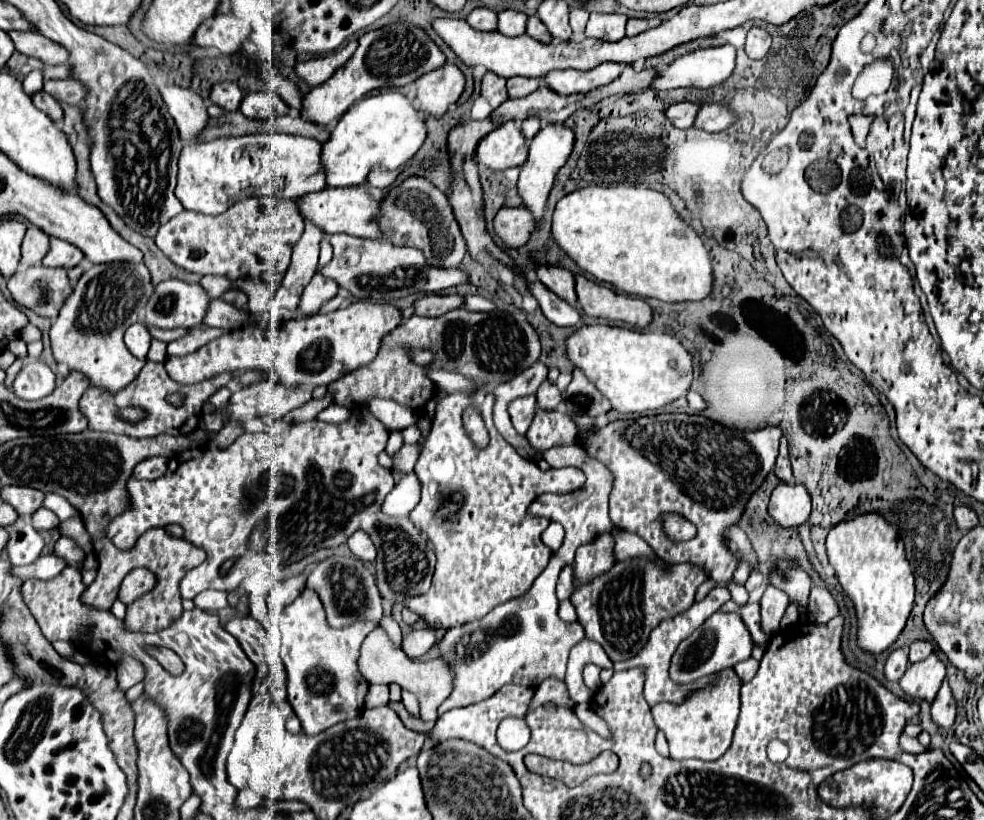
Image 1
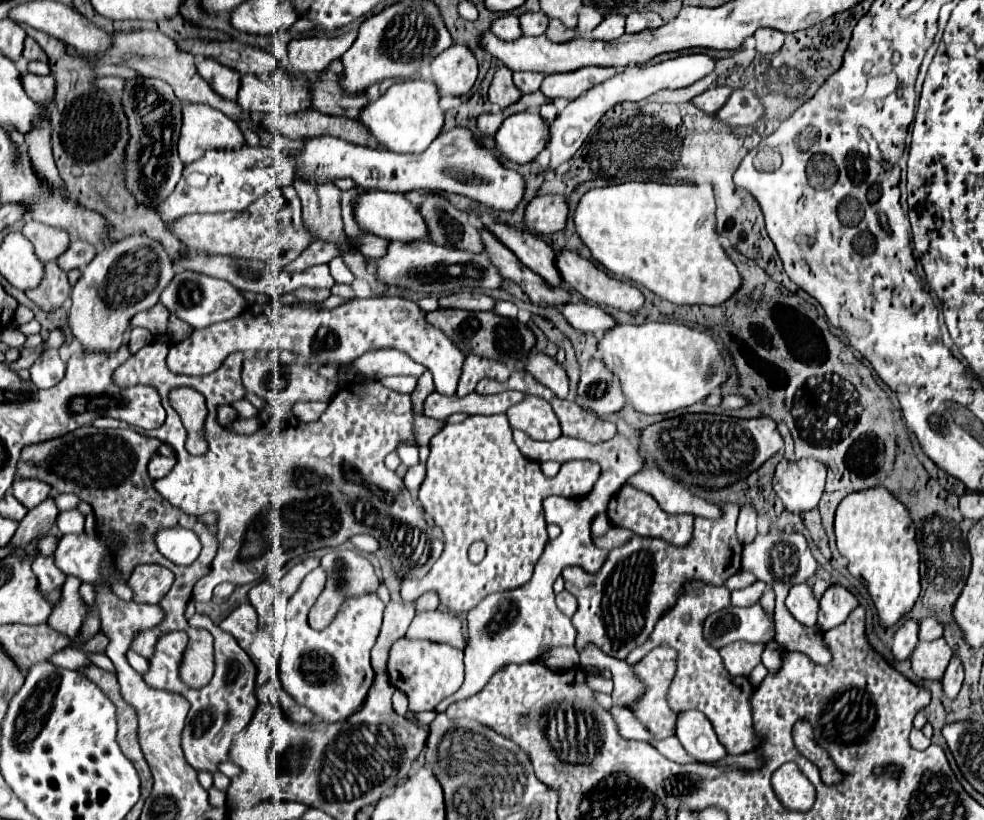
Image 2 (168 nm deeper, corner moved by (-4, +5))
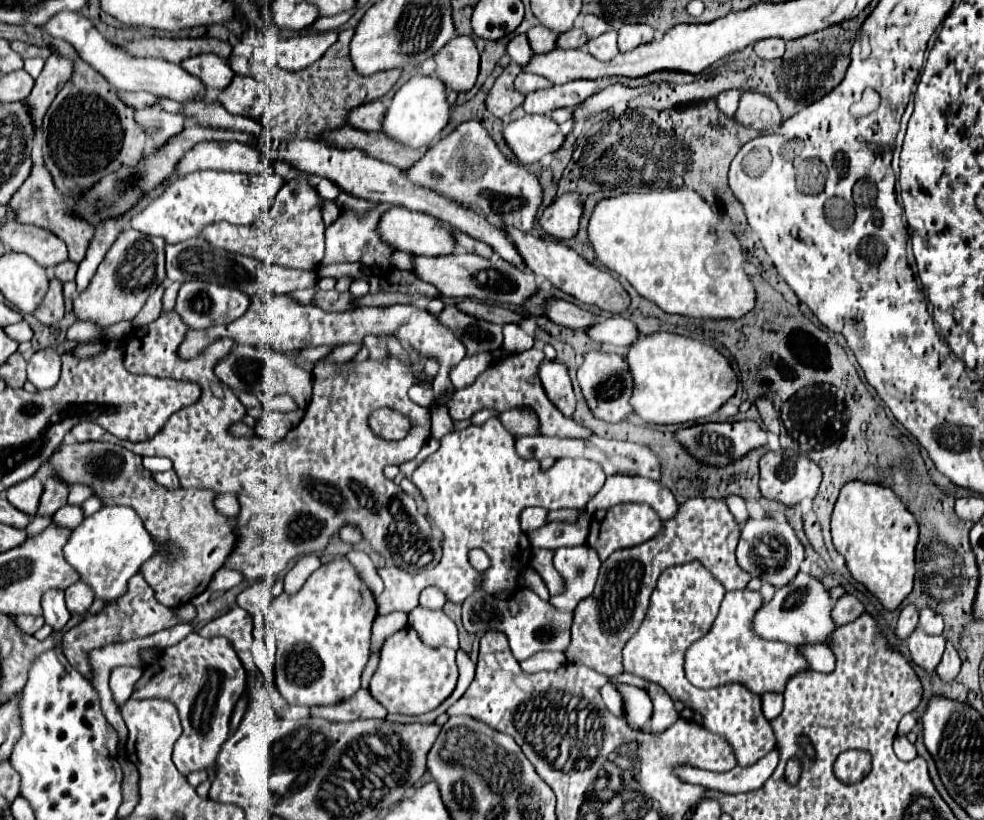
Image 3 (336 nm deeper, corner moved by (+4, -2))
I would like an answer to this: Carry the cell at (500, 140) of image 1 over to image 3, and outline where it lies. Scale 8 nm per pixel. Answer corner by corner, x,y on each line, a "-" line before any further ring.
525,115
503,129
503,139
523,165
531,165
543,155
557,151
565,133
547,115

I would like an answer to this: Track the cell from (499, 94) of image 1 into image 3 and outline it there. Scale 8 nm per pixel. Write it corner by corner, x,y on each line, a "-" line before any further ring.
513,61
503,69
503,73
495,79
495,85
491,87
485,105
487,111
497,115
499,119
503,119
507,113
511,113
515,107
519,107
523,103
523,95
519,91
513,89
513,79
517,77
517,73
521,71
519,65
513,65

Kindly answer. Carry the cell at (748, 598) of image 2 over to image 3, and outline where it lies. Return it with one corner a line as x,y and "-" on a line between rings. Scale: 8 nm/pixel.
727,591
719,617
715,619
709,633
689,647
689,659
707,659
707,689
727,683
741,683
749,691
763,695
765,691
783,691
791,675
809,669
807,661
797,653
797,647
765,641
751,631
751,619
759,607
759,591

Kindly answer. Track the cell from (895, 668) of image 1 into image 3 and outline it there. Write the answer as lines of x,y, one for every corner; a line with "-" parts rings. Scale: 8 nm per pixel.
907,605
901,609
901,615
897,619
895,625
895,637
899,641
905,641
909,637
909,633
913,633
913,629
917,629
917,621
919,621
919,613
913,605

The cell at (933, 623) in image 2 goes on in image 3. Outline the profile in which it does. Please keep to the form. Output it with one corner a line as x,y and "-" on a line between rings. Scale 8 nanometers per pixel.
923,609
919,615
919,627
929,635
941,635
943,633
943,617
931,609

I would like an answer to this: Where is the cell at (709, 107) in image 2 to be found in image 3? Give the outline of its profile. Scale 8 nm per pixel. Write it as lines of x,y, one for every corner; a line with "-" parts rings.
725,91
725,93
719,93
715,97
715,103
717,103
719,111
723,111
727,117
731,117
737,109
739,97
741,97
741,91

